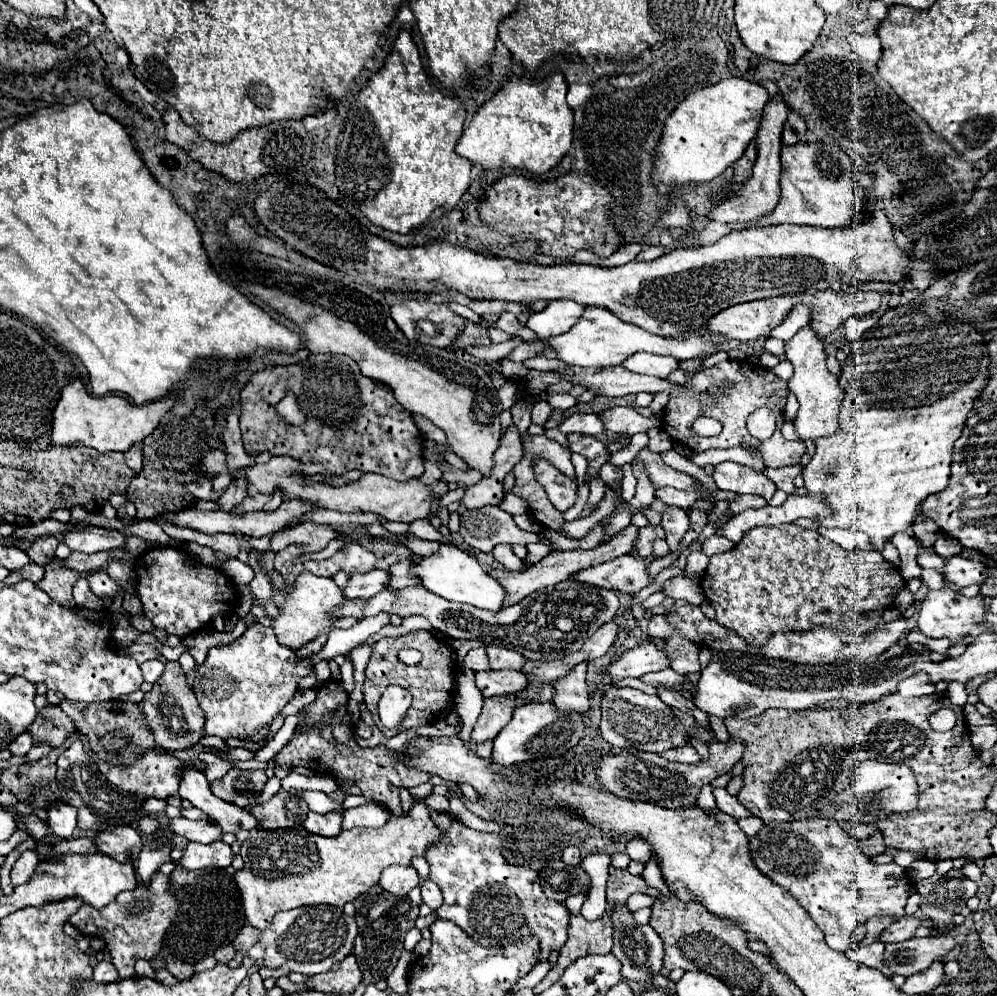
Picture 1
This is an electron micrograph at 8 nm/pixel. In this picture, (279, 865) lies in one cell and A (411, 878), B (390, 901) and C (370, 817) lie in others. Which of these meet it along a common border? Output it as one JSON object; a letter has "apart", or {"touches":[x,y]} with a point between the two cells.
{"A":{"touches":[391,865]},"B":{"touches":[366,890]},"C":{"touches":[367,826]}}

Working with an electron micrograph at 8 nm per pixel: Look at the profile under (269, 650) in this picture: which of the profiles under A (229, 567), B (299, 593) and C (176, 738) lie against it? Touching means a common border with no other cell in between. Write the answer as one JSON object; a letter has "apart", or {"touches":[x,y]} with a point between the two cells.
{"A":"apart","B":{"touches":[278,642]},"C":{"touches":[201,708]}}

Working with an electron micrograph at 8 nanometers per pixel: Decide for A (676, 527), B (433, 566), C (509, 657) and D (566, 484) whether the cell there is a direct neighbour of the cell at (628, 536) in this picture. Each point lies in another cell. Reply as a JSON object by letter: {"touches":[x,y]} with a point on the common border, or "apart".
{"A":"apart","B":{"touches":[500,585]},"C":"apart","D":"apart"}

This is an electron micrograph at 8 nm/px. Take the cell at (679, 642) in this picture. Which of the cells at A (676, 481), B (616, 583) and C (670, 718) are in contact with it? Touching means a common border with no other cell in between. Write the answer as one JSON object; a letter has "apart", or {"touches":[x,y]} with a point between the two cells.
{"A":"apart","B":"apart","C":"apart"}

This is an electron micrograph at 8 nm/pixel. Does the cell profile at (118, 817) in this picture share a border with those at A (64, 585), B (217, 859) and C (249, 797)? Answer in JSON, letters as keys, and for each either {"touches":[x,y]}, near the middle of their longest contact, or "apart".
{"A":"apart","B":"apart","C":"apart"}

